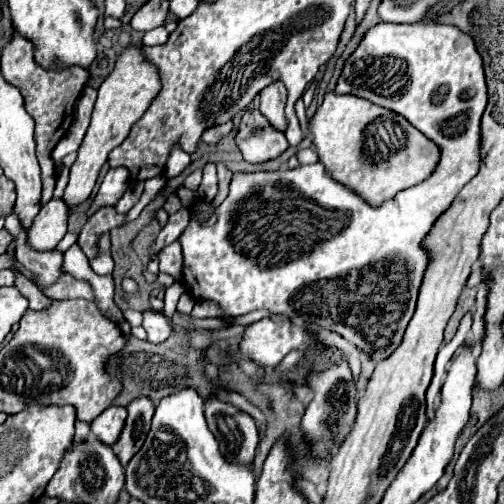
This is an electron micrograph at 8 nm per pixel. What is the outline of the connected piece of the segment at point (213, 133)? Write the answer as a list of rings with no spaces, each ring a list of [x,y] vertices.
[[[228,121],[228,123],[222,123],[222,125],[214,125],[214,127],[210,127],[210,129],[204,131],[202,139],[204,139],[206,143],[218,143],[230,129],[232,129],[232,123],[230,123],[230,121]]]

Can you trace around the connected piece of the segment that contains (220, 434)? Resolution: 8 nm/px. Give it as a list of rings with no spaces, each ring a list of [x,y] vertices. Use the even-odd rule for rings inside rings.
[[[208,397],[204,401],[204,413],[208,429],[220,443],[220,453],[230,463],[248,467],[256,457],[260,441],[254,419],[238,407],[218,401],[216,397]]]

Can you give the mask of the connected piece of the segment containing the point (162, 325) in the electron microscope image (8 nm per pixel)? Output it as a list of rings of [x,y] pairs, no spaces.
[[[142,311],[142,327],[146,329],[148,333],[148,341],[154,341],[154,343],[160,343],[160,341],[166,341],[172,333],[166,317],[162,313],[156,313],[156,311]]]

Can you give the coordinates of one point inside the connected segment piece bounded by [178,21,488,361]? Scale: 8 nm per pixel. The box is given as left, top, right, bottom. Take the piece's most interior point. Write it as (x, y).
(294, 242)

